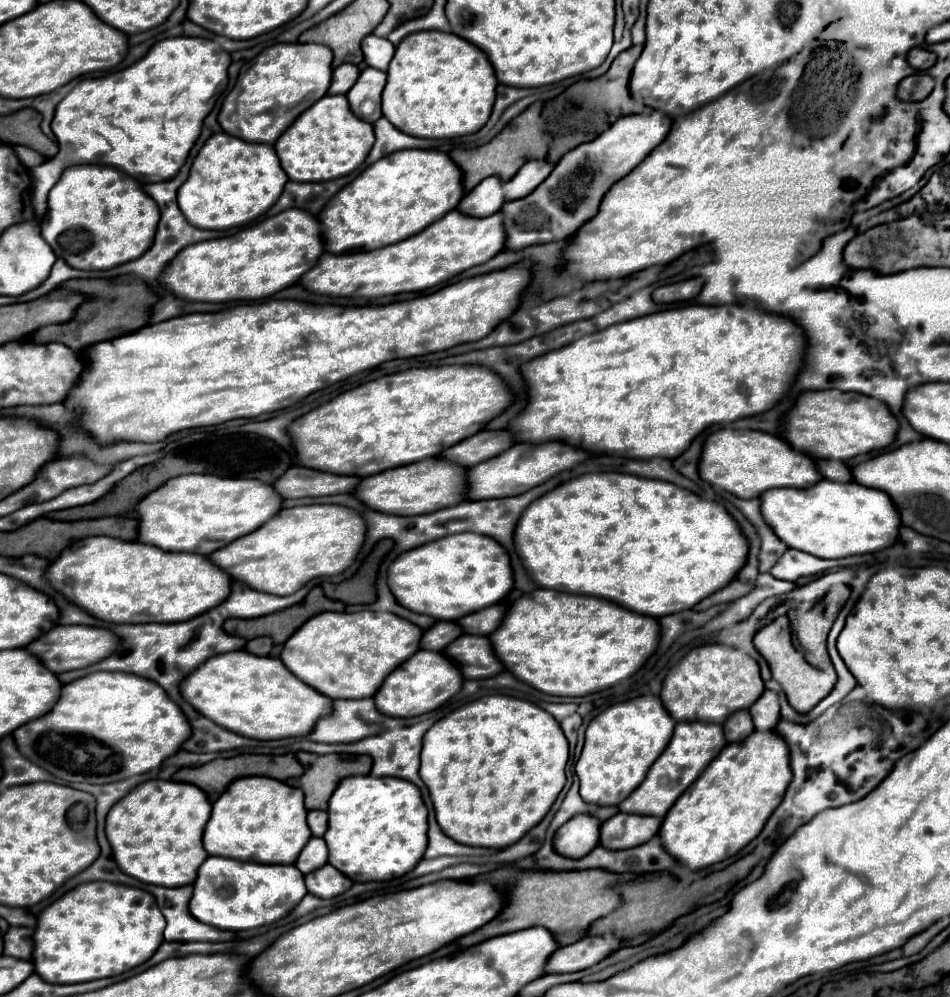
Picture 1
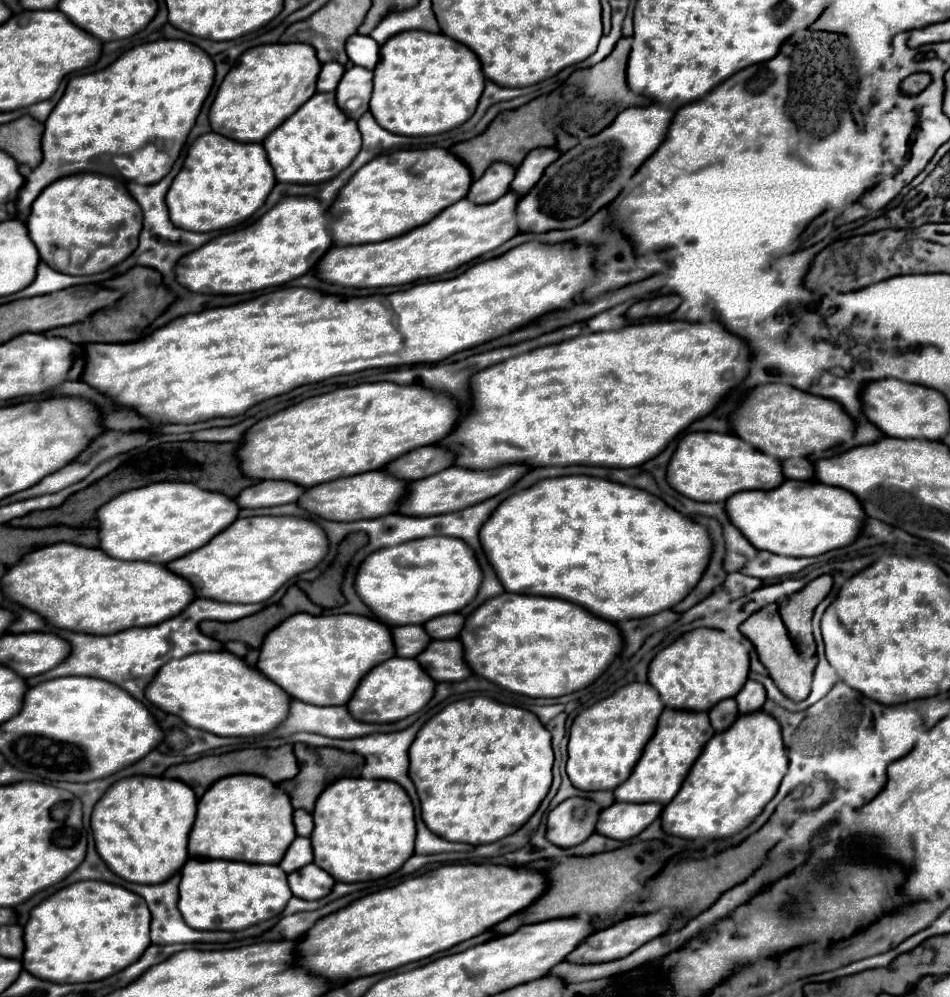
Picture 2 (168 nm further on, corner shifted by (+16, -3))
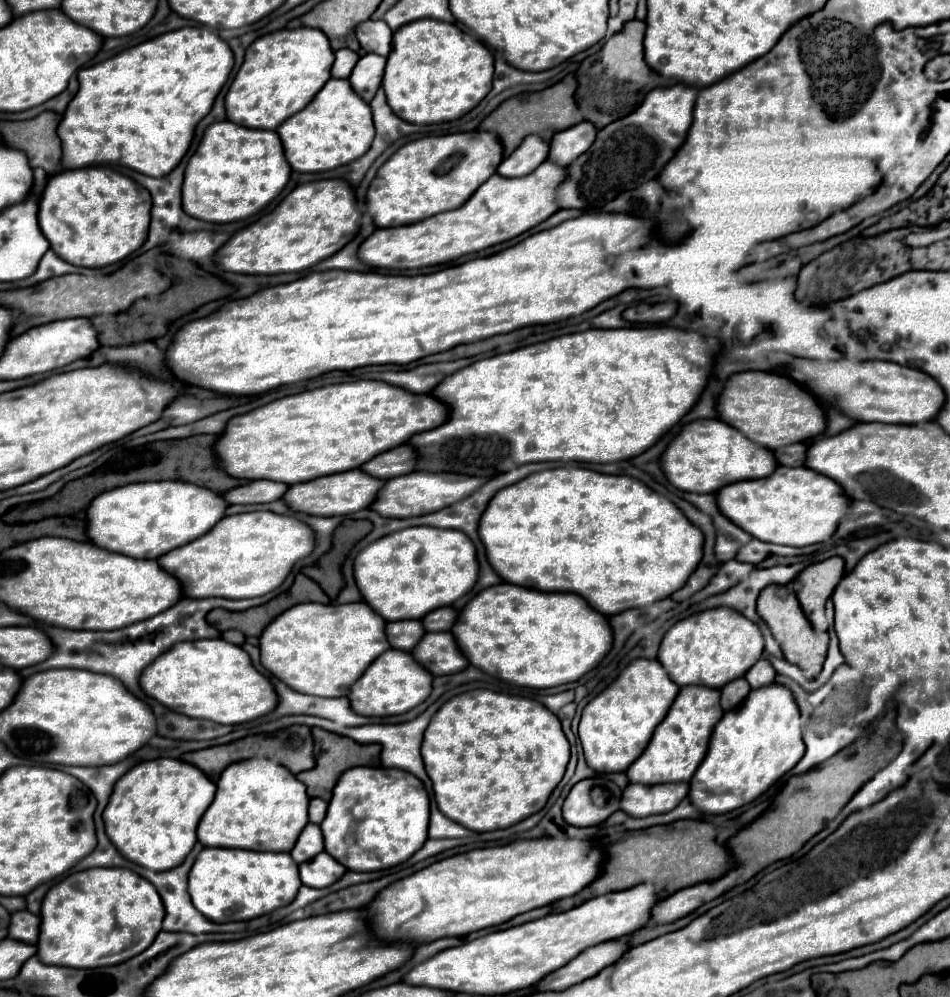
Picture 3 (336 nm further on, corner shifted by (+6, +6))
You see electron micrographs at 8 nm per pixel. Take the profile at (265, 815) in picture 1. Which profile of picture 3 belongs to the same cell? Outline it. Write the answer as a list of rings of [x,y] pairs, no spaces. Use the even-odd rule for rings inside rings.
[[[250,758],[230,764],[218,780],[214,802],[204,812],[198,824],[198,842],[202,846],[218,848],[244,848],[244,850],[266,850],[266,852],[290,852],[300,836],[300,830],[308,824],[308,794],[306,786],[294,778],[290,770],[268,758]]]

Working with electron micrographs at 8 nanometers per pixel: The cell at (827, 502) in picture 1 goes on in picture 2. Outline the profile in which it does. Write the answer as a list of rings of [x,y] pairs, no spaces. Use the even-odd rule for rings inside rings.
[[[786,479],[772,491],[740,491],[740,495],[726,499],[726,515],[756,549],[786,557],[816,557],[850,545],[860,533],[866,517],[854,495],[840,487],[816,483],[814,479]]]

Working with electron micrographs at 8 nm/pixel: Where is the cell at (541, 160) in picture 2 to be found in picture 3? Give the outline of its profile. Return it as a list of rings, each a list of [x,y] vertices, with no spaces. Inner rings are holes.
[[[580,122],[568,130],[562,130],[554,134],[550,142],[548,160],[556,166],[568,166],[574,158],[578,158],[578,154],[584,154],[590,148],[594,138],[596,130],[590,126],[590,122]]]

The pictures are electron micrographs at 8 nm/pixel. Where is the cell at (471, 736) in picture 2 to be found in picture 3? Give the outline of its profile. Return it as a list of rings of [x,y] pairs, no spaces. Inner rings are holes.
[[[480,688],[454,696],[432,716],[432,722],[424,732],[422,758],[434,784],[438,810],[468,830],[490,832],[508,828],[546,806],[552,790],[564,776],[570,746],[560,720],[540,702]]]

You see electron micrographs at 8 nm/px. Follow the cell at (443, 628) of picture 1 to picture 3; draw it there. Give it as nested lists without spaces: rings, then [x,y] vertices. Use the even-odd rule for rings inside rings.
[[[402,620],[386,624],[388,640],[398,650],[414,650],[414,646],[422,640],[424,632],[426,630],[420,620]]]

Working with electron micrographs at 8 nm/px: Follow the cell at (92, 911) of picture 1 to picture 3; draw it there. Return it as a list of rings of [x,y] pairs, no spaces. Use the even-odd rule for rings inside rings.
[[[90,868],[54,884],[42,900],[38,958],[70,968],[122,964],[142,954],[162,930],[164,906],[150,882],[128,868]]]

